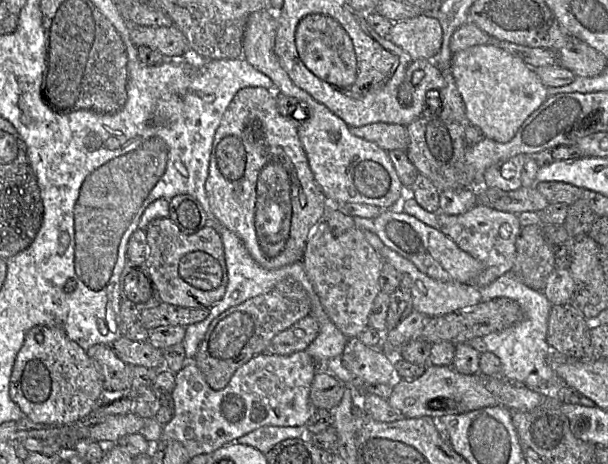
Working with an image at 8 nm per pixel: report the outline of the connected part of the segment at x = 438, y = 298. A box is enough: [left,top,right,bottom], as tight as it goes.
[379,247,481,317]

